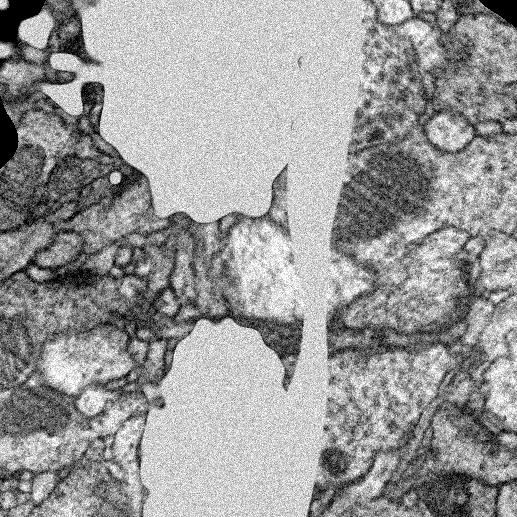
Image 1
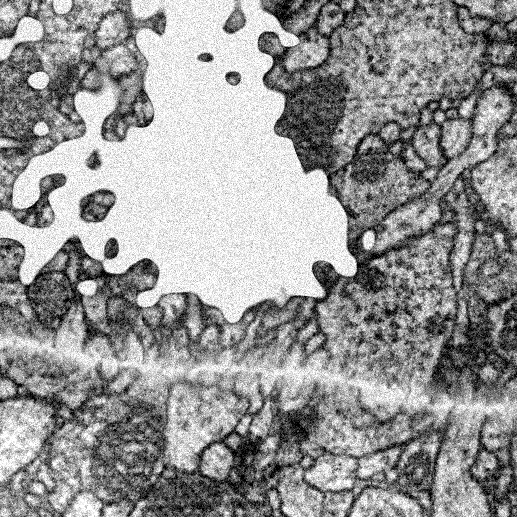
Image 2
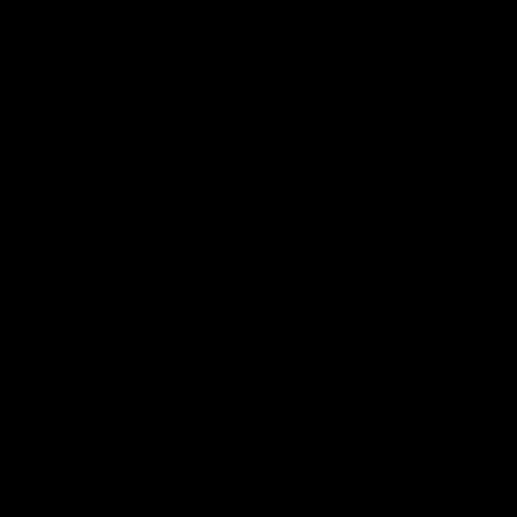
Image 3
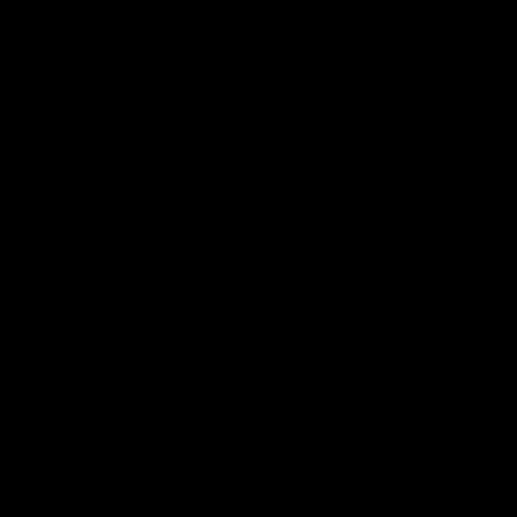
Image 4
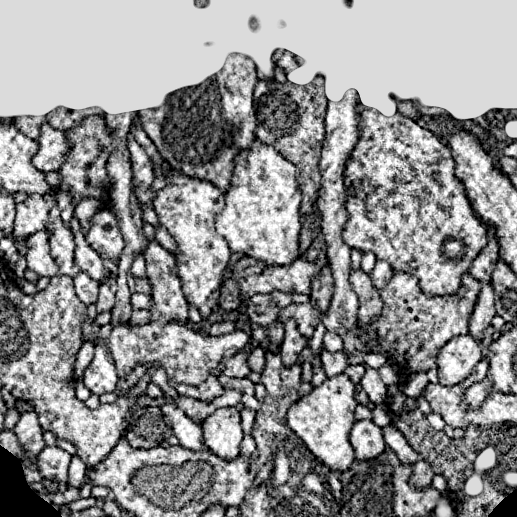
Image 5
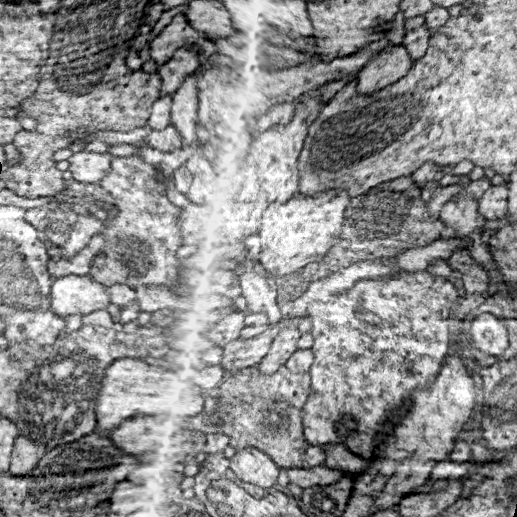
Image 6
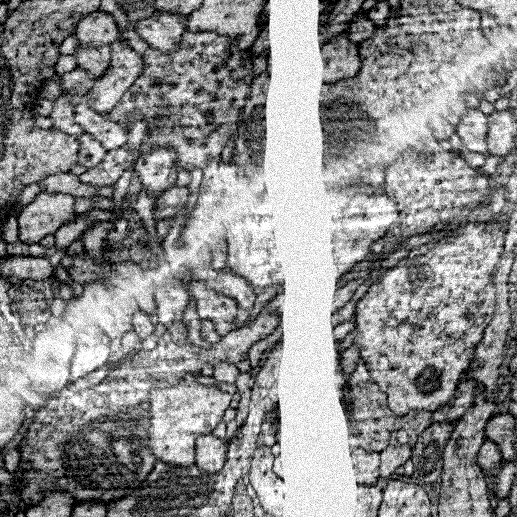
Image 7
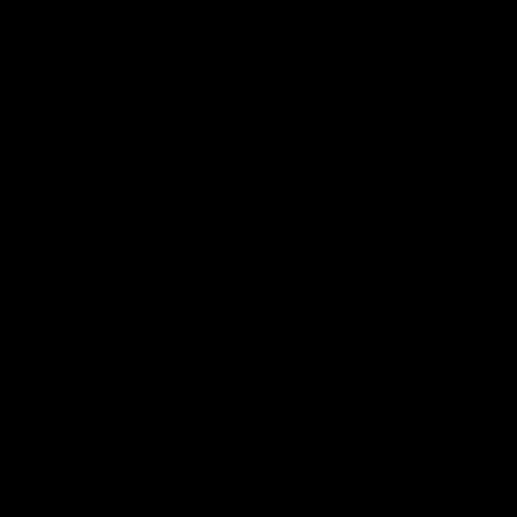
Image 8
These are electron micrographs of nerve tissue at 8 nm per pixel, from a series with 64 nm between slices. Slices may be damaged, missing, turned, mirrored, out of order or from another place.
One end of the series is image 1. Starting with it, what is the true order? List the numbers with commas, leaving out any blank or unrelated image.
1, 7, 2, 5, 6

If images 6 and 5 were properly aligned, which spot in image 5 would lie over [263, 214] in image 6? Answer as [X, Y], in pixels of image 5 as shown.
[219, 233]

